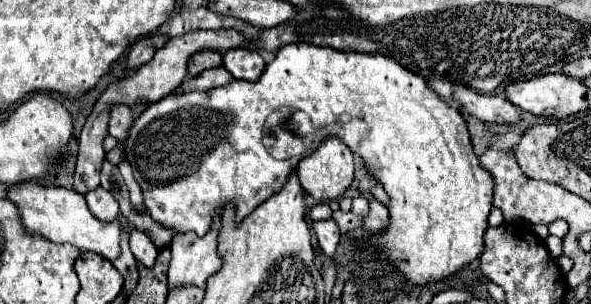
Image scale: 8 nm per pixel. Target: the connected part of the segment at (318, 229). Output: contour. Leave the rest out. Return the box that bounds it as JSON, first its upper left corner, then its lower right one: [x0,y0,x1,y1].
[313,219,339,257]

